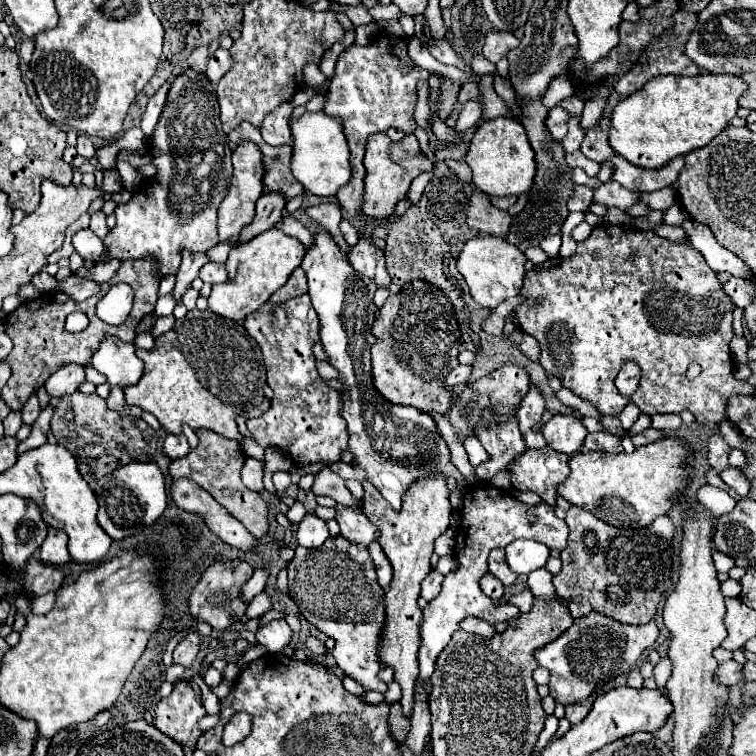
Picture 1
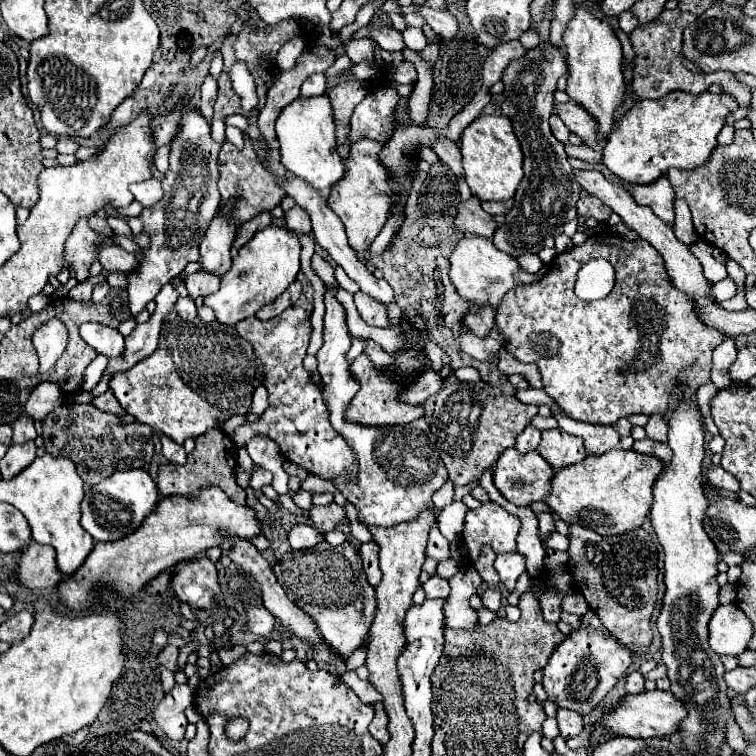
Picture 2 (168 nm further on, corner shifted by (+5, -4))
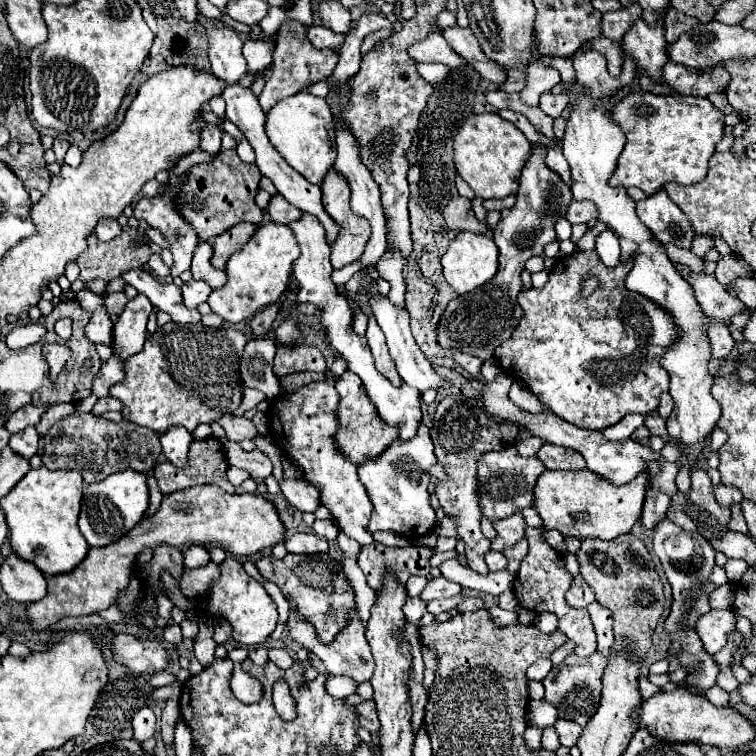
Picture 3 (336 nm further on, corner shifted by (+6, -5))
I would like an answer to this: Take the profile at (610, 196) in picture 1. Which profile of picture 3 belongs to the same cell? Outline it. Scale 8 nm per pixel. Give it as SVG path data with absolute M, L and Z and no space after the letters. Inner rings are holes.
M573 200L569 210L567 210L567 220L571 224L581 224L581 222L589 222L597 218L597 208L593 202L589 200Z

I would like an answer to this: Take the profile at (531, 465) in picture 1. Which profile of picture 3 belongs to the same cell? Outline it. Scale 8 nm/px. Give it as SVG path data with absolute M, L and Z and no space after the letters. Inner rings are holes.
M515 446L497 450L497 452L487 452L479 460L479 506L481 512L489 520L505 518L509 514L515 514L527 506L533 506L533 486L537 478L545 472L545 466L537 456L523 458L517 454Z

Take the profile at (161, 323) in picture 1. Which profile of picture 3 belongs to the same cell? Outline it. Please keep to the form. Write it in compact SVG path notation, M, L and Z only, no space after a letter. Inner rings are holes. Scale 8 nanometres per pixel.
M113 354L107 362L103 362L101 370L97 372L95 380L93 380L93 394L97 394L99 398L109 394L111 384L117 384L125 378L125 360L117 354Z

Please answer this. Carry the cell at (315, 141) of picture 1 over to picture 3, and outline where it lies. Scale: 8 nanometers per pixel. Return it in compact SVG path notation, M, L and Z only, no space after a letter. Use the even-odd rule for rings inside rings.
M305 90L295 96L289 96L269 110L265 128L271 144L291 168L295 168L311 184L323 182L325 174L335 162L335 148L333 148L335 124L333 124L333 112L325 98L313 96L311 92Z

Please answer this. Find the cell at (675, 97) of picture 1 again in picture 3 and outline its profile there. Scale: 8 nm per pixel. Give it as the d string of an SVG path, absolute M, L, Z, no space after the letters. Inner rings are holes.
M635 92L623 98L611 112L611 118L621 126L627 144L617 160L617 168L609 178L613 186L637 186L647 196L661 190L667 182L697 184L707 174L707 162L723 138L725 114L707 98L699 96L655 96Z

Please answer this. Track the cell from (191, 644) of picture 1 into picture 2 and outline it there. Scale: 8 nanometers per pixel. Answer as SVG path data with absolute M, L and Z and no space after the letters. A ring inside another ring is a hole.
M166 645L160 653L158 653L158 663L160 665L164 665L166 669L170 669L170 671L176 671L176 659L178 659L178 647L174 647L174 645Z

